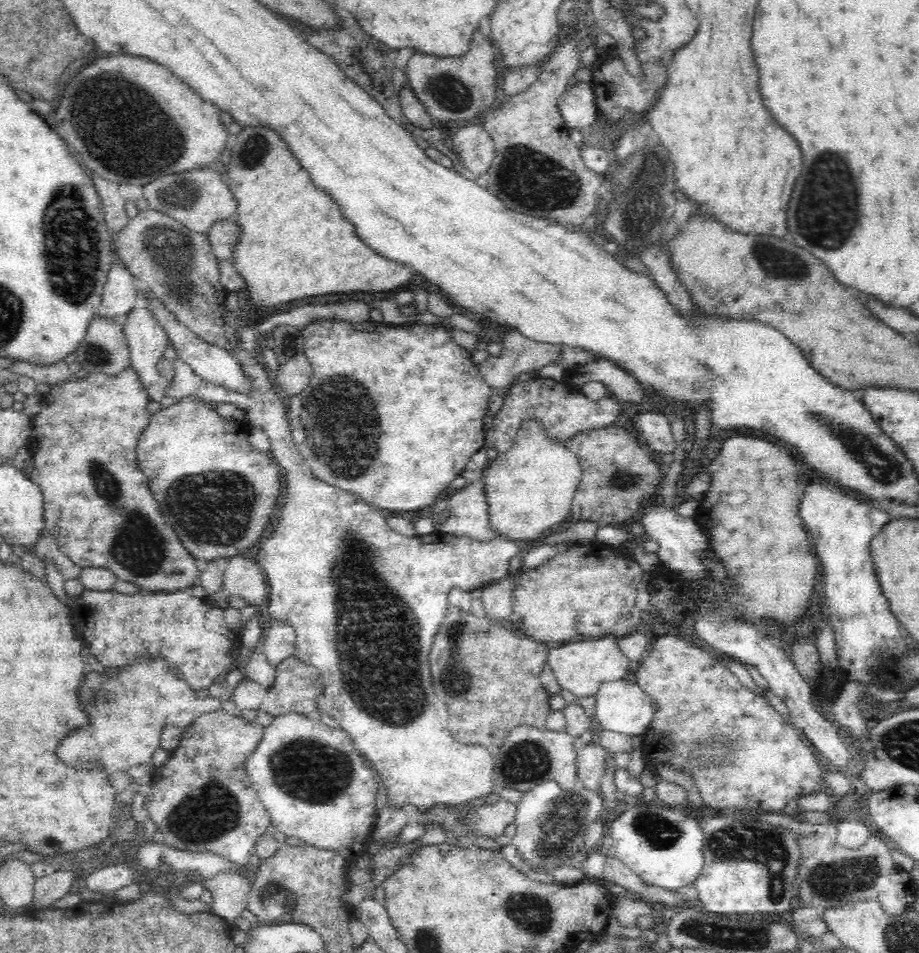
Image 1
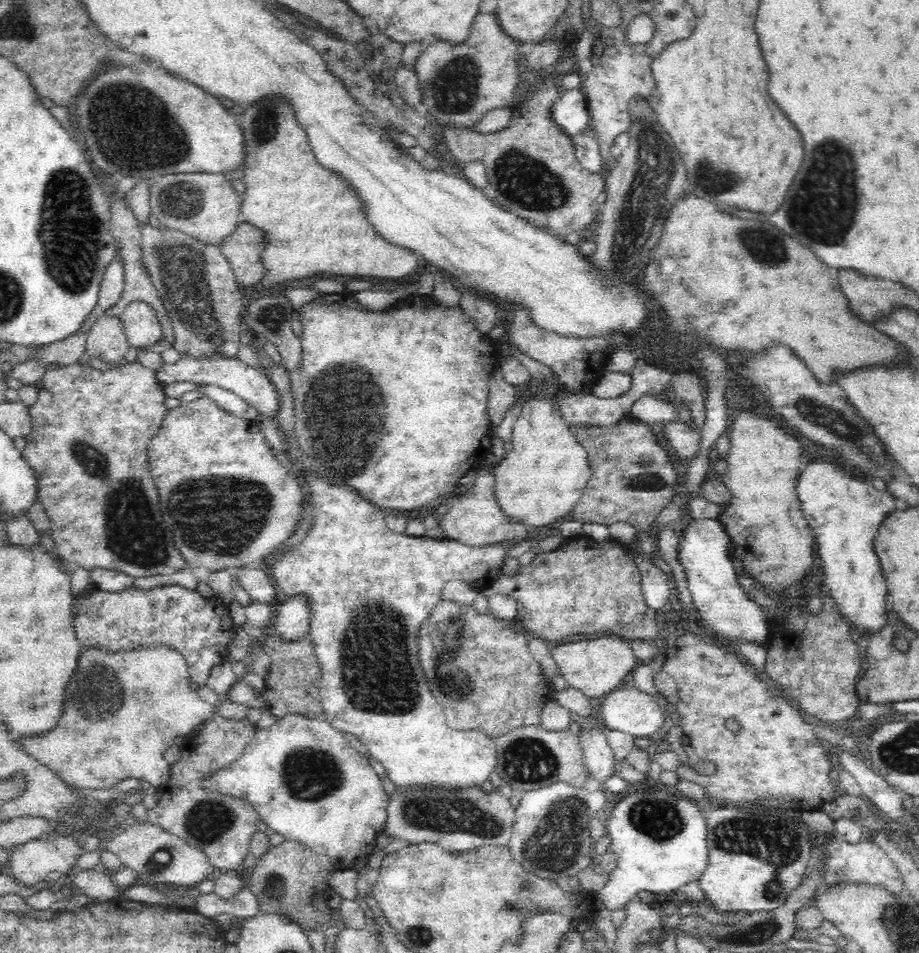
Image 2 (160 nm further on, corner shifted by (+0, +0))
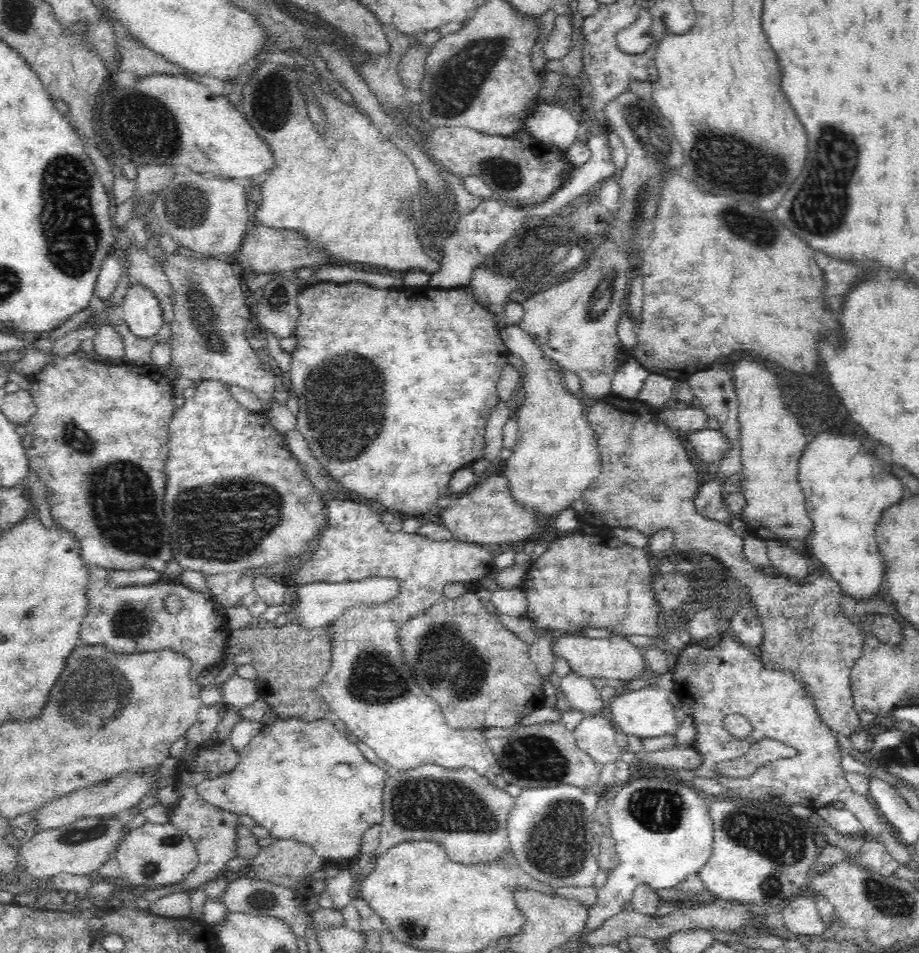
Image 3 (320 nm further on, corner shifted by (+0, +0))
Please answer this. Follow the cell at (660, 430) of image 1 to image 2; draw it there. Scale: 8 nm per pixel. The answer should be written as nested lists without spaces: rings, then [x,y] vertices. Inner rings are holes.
[[[680,420],[665,425],[666,440],[681,459],[694,459],[700,452],[702,430],[700,427],[690,428],[689,423],[682,424]]]

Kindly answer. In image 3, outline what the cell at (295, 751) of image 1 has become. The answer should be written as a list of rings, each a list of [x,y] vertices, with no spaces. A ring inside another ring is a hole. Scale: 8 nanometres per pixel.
[[[330,716],[321,718],[315,721],[302,720],[300,718],[286,718],[286,720],[278,719],[270,725],[264,725],[257,735],[246,744],[239,752],[240,758],[236,768],[228,774],[222,774],[218,778],[210,778],[196,786],[197,794],[202,797],[208,804],[219,806],[228,812],[234,814],[248,814],[254,818],[256,824],[267,828],[269,834],[276,839],[294,839],[298,842],[303,842],[312,846],[318,856],[325,858],[334,858],[334,860],[351,860],[353,856],[360,855],[359,850],[361,847],[361,838],[366,832],[368,827],[373,827],[375,824],[380,824],[383,819],[383,790],[385,787],[385,779],[388,777],[383,769],[378,767],[372,762],[369,762],[364,754],[356,747],[356,743],[352,744],[342,731],[336,729],[332,718]]]

